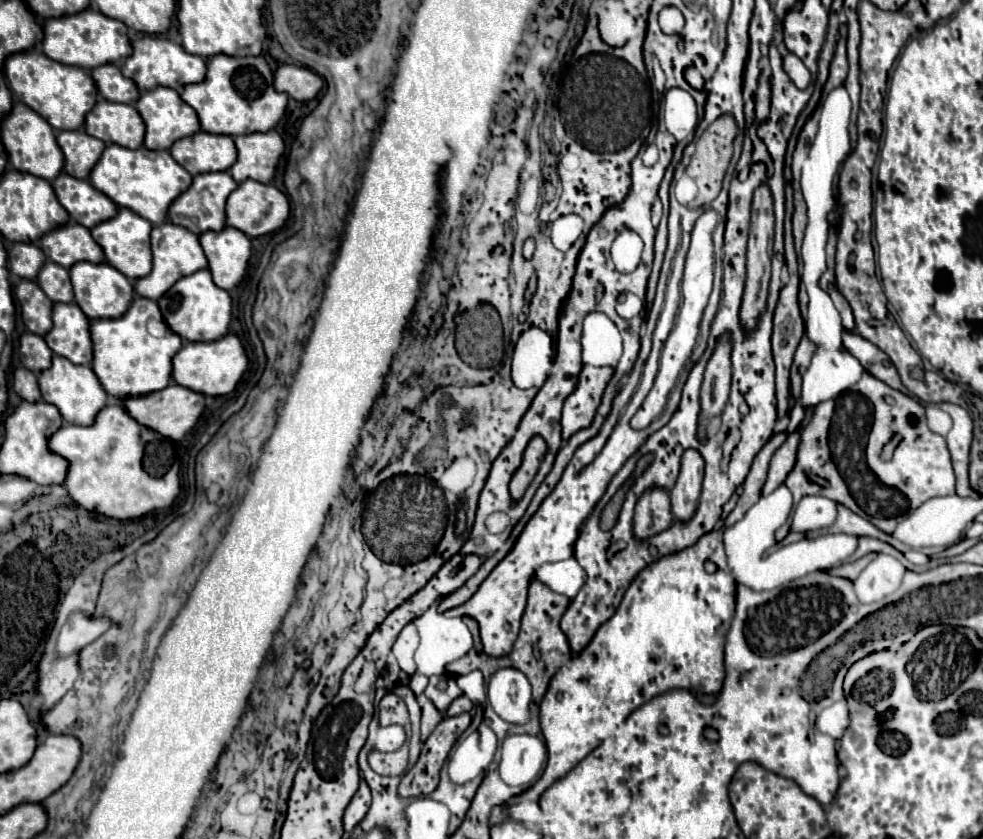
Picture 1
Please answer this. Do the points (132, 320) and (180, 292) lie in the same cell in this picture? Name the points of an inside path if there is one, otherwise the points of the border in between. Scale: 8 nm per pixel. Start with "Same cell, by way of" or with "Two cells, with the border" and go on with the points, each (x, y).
Two cells, with the border (157, 302), (158, 306), (160, 307), (161, 313), (163, 313), (163, 317), (165, 317), (165, 321), (167, 321), (167, 323)

